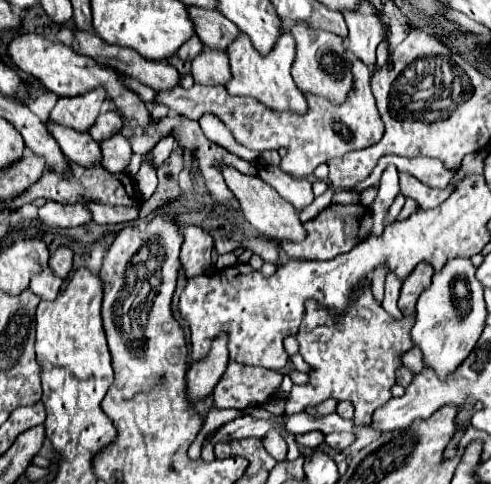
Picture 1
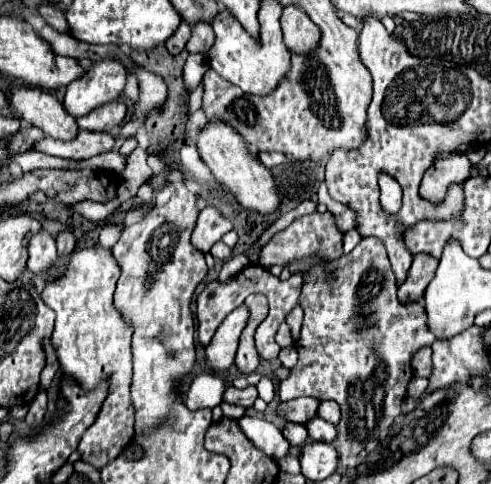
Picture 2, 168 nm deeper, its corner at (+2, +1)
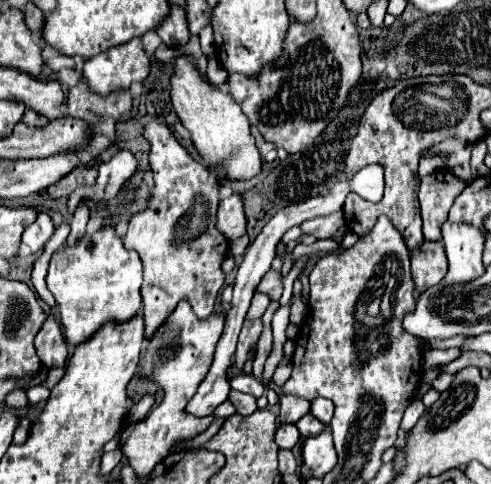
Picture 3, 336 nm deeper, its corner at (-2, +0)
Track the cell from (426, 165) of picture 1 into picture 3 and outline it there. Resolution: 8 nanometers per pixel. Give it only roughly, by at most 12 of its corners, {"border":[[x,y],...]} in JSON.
{"border":[[440,168],[420,182],[424,238],[440,240],[464,182]]}

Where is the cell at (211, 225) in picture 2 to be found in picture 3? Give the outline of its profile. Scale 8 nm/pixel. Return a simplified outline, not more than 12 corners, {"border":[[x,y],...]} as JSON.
{"border":[[242,194],[220,202],[218,230],[232,242],[246,234]]}

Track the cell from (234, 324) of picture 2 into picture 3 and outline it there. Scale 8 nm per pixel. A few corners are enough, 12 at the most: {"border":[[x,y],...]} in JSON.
{"border":[[256,292],[248,310],[248,320],[262,318],[270,300]]}

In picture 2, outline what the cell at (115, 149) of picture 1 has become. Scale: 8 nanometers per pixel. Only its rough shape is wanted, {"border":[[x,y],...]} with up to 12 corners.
{"border":[[78,131],[74,141],[46,137],[38,151],[68,159],[108,153],[112,133]]}

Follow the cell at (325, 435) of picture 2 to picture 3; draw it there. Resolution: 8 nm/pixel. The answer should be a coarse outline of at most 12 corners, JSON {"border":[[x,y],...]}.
{"border":[[304,414],[296,428],[302,438],[320,434],[324,424],[312,414]]}

